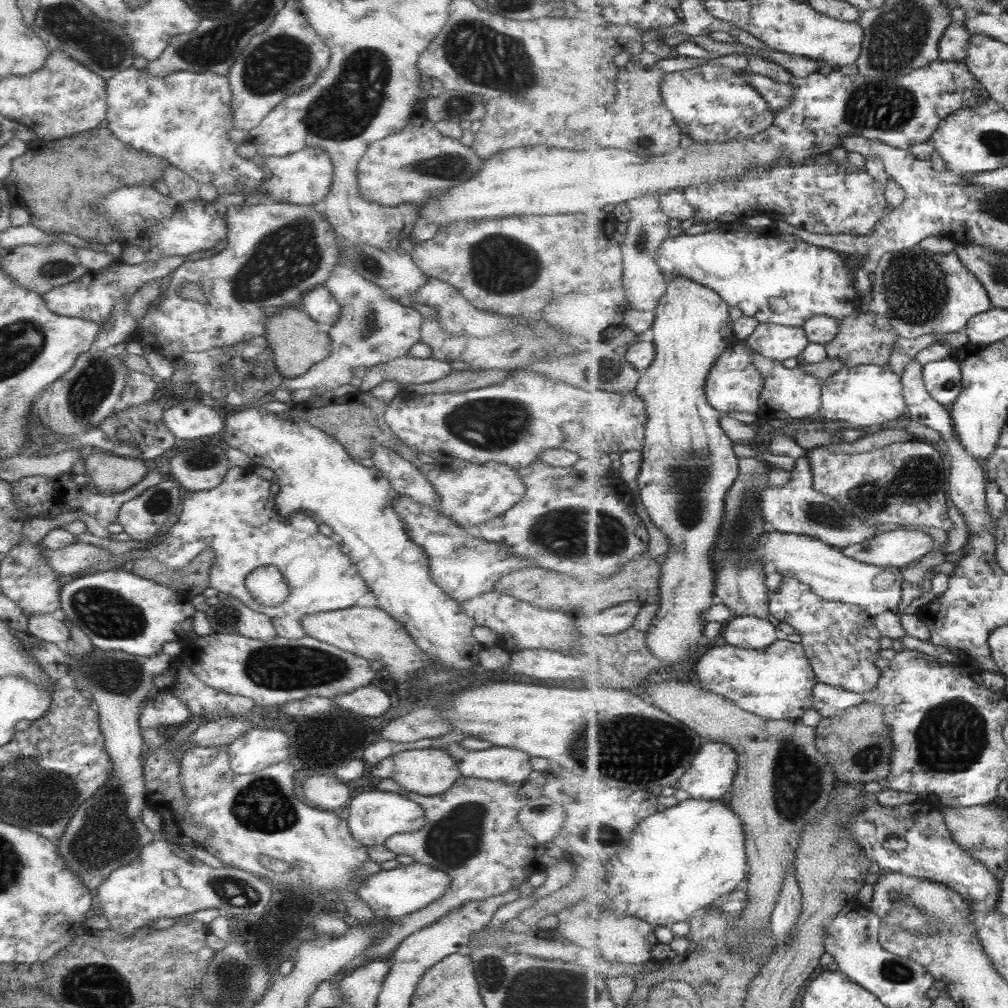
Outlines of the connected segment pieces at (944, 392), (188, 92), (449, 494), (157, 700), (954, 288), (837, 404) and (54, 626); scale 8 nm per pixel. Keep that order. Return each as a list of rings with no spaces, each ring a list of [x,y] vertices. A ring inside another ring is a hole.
[[[953,356],[924,365],[923,378],[928,391],[940,406],[953,405],[964,388],[959,361]]]
[[[127,67],[120,70],[114,76],[111,76],[106,82],[106,111],[104,114],[105,122],[107,125],[105,128],[115,137],[120,140],[123,144],[131,146],[134,150],[145,152],[150,156],[157,156],[157,158],[162,159],[165,163],[182,170],[186,175],[189,175],[195,182],[198,182],[199,186],[203,184],[211,184],[216,189],[221,188],[221,186],[233,186],[237,188],[239,182],[246,182],[251,180],[251,182],[257,182],[262,179],[263,171],[261,166],[257,166],[251,162],[250,159],[245,159],[239,157],[235,153],[236,143],[227,139],[226,132],[232,129],[232,109],[230,104],[231,91],[229,91],[229,85],[227,85],[226,76],[219,76],[218,74],[213,74],[213,72],[207,70],[202,73],[194,73],[185,71],[173,71],[171,70],[167,76],[163,77],[153,77],[147,75],[147,73],[142,70],[137,70],[133,67]]]
[[[441,456],[432,463],[420,463],[419,469],[425,480],[439,496],[439,511],[461,529],[474,531],[479,524],[487,522],[509,510],[526,490],[524,476],[503,464],[471,464],[448,456]]]
[[[167,692],[148,698],[144,702],[139,710],[138,727],[142,733],[147,728],[165,728],[186,723],[191,717],[187,707]]]
[[[913,247],[887,252],[874,269],[875,295],[871,302],[861,304],[858,312],[887,316],[895,330],[907,340],[924,334],[961,332],[968,326],[969,319],[994,307],[984,284],[955,251],[935,254]]]
[[[889,365],[845,366],[823,382],[822,407],[819,414],[823,418],[829,418],[829,424],[837,424],[849,432],[865,432],[868,426],[876,427],[877,424],[885,424],[889,420],[902,419],[908,415],[902,375],[893,372]]]
[[[32,614],[27,619],[27,634],[33,636],[37,641],[47,642],[61,646],[69,639],[69,627],[62,621],[47,614]]]

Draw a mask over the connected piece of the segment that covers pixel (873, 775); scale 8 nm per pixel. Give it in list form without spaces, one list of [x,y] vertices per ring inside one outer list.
[[[861,703],[832,717],[823,717],[816,726],[818,747],[836,768],[836,776],[847,783],[870,784],[888,779],[892,772],[892,730],[885,711],[875,703]]]

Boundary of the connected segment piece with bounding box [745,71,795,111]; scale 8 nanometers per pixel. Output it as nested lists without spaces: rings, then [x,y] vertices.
[[[747,71],[745,81],[749,81],[749,85],[755,87],[757,92],[768,100],[769,106],[775,110],[781,110],[789,106],[795,98],[795,89],[791,83],[783,83],[773,80],[761,74],[753,74]]]

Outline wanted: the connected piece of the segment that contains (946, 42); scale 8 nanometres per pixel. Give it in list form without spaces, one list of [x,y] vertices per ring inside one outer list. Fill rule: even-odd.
[[[960,7],[953,10],[953,22],[947,28],[939,44],[941,61],[965,61],[967,59],[970,36],[964,12],[965,10]]]

